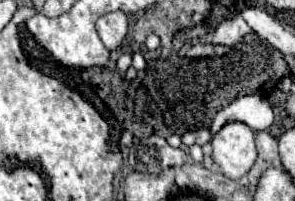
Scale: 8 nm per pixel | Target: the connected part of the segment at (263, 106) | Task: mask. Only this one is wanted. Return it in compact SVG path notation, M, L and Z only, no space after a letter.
M244 95L244 97L238 97L232 105L220 109L220 113L216 113L212 123L212 133L216 133L228 121L242 121L250 129L262 131L274 123L274 109L268 97Z

